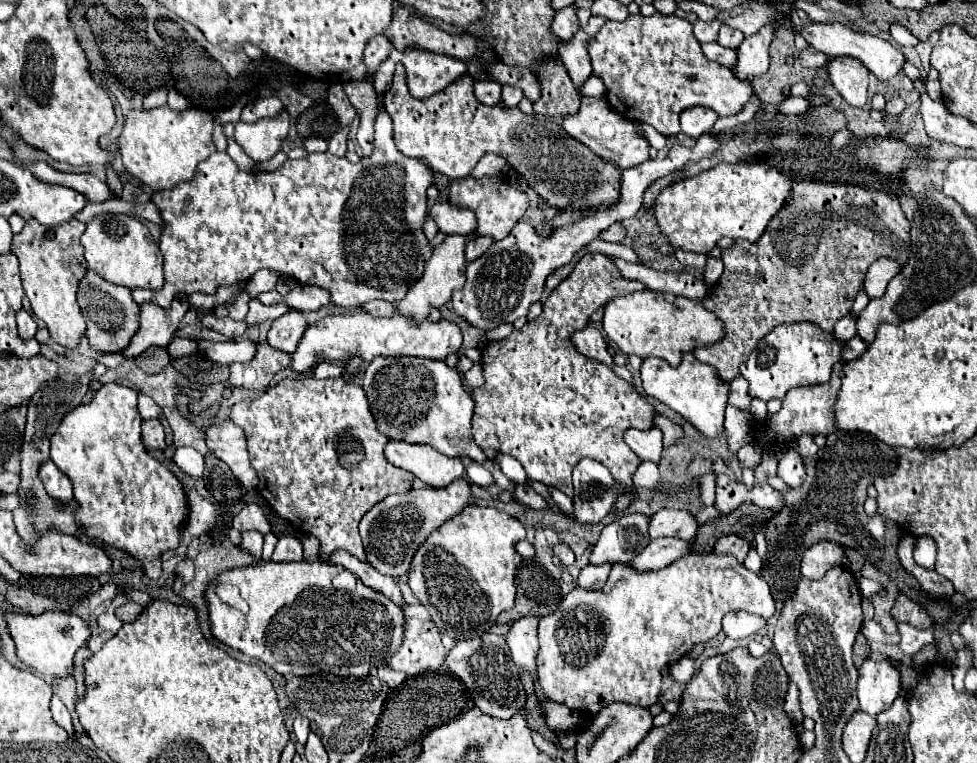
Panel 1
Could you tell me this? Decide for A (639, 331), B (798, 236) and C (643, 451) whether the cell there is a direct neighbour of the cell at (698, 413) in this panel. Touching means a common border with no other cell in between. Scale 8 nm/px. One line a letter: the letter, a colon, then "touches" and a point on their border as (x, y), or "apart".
A: touches (667, 361)
B: touches (712, 365)
C: apart

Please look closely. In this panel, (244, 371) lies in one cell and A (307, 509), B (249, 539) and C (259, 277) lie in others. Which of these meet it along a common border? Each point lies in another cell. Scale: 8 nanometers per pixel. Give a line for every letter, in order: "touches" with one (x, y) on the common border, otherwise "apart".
A: touches (263, 391)
B: apart
C: apart

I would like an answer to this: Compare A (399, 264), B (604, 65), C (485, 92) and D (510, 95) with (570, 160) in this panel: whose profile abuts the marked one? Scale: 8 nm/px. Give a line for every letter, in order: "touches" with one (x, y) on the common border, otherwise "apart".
A: touches (397, 147)
B: apart
C: touches (477, 99)
D: touches (505, 107)

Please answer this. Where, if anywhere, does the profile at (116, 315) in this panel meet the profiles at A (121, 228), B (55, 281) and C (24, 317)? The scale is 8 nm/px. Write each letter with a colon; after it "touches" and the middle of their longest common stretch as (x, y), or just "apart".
A: touches (106, 279)
B: touches (79, 305)
C: apart

